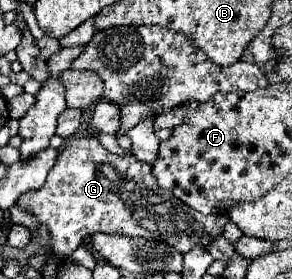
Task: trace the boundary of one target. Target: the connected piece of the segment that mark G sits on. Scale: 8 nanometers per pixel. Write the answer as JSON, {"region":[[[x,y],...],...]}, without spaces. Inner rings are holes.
{"region":[[[71,138],[59,158],[57,166],[49,172],[45,184],[39,190],[31,190],[27,194],[21,194],[17,202],[23,210],[31,210],[43,226],[47,226],[51,236],[51,250],[57,256],[69,256],[89,234],[95,234],[97,230],[105,230],[107,234],[125,234],[125,236],[141,236],[147,240],[159,240],[169,246],[175,246],[181,254],[189,252],[193,246],[207,248],[209,242],[223,234],[223,226],[229,222],[225,214],[205,216],[173,194],[169,190],[157,186],[157,180],[151,172],[151,166],[145,162],[139,162],[135,156],[117,156],[107,152],[97,138]]]}

